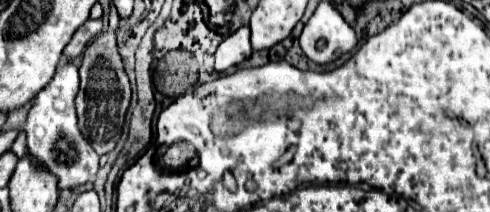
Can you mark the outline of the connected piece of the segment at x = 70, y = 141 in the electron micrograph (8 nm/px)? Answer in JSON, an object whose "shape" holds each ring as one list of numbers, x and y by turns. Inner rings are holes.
{"shape":[[64,60,50,84,36,94,34,104,28,112,28,122,24,126,28,136,28,152,36,162,44,164,52,174,58,176,58,188,78,188,86,184,98,172,98,154,84,140,78,130,78,118,74,110,74,96,78,92,78,64,74,60]]}

